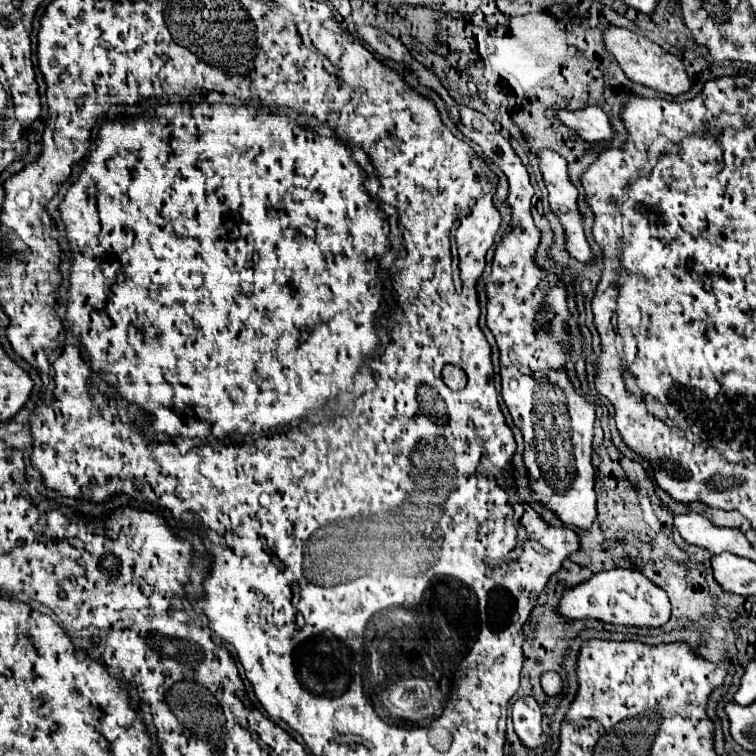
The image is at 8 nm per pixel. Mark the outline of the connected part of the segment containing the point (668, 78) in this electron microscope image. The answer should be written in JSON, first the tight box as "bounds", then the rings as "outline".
{"bounds":[604,27,692,93],"outline":[[[610,27],[608,33],[604,35],[604,43],[606,43],[606,49],[616,57],[616,61],[620,63],[622,71],[630,81],[652,87],[660,93],[686,93],[690,89],[692,83],[684,71],[682,61],[672,53],[664,51],[660,45],[652,43],[650,39],[622,27]]]}

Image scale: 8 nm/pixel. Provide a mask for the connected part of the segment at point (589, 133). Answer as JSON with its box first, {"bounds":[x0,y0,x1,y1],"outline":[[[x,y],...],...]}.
{"bounds":[556,107,616,141],"outline":[[[586,107],[582,111],[560,111],[556,117],[574,129],[584,141],[612,141],[616,131],[608,115],[600,107]]]}

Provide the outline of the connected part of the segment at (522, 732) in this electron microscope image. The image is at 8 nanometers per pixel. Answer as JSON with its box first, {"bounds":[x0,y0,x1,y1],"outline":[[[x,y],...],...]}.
{"bounds":[512,697,540,747],"outline":[[[520,697],[512,707],[512,721],[516,735],[526,747],[538,747],[540,745],[540,707],[534,697]]]}

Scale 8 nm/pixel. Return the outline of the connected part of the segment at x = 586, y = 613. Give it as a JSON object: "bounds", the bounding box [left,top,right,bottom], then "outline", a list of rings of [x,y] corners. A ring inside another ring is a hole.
{"bounds":[558,569,670,627],"outline":[[[610,569],[596,573],[592,579],[584,581],[574,589],[568,589],[560,601],[558,611],[570,619],[594,617],[614,625],[658,627],[670,619],[670,601],[666,593],[652,581],[648,581],[642,573],[630,569]]]}

